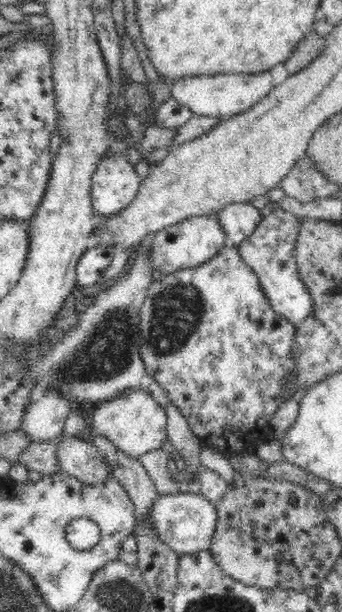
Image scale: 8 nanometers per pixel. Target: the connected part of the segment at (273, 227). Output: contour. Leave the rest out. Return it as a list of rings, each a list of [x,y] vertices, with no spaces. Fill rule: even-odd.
[[[276,209],[269,215],[264,214],[262,221],[245,237],[238,246],[241,259],[249,269],[257,275],[261,289],[271,305],[271,309],[280,314],[285,321],[297,326],[307,318],[313,310],[313,297],[307,287],[299,279],[297,263],[295,263],[295,241],[298,235],[300,217],[285,210]]]

